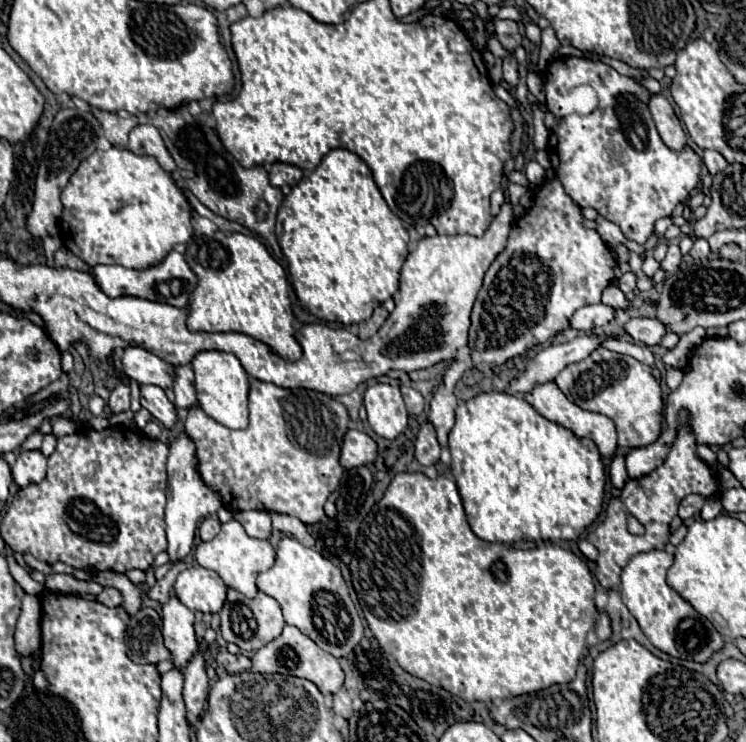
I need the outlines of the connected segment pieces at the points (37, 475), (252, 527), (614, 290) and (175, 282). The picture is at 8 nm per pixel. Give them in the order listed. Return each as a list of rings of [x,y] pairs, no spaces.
[[[21,449],[21,453],[17,455],[15,465],[11,467],[11,473],[13,473],[15,483],[19,487],[25,487],[33,481],[35,483],[43,481],[45,469],[47,469],[47,457],[43,457],[43,453]]]
[[[231,511],[233,519],[243,525],[243,529],[257,539],[267,539],[271,533],[271,517],[267,511]]]
[[[609,285],[605,291],[603,291],[603,299],[601,299],[603,305],[607,307],[613,307],[613,309],[629,309],[629,299],[623,295],[623,291],[615,285]]]
[[[175,251],[167,253],[167,257],[159,265],[151,265],[141,271],[139,269],[125,269],[121,265],[95,265],[91,269],[91,275],[95,277],[95,283],[99,285],[99,289],[103,289],[103,293],[107,293],[107,297],[131,295],[131,297],[167,303],[167,305],[173,305],[179,309],[187,309],[187,303],[189,303],[187,297],[197,285],[197,277],[189,269],[185,257]]]

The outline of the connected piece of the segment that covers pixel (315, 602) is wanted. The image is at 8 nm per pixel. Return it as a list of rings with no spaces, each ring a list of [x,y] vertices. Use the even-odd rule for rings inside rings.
[[[295,537],[279,539],[275,563],[271,569],[257,575],[257,589],[279,601],[283,617],[289,625],[295,625],[301,633],[337,659],[351,653],[353,647],[363,639],[363,625],[349,597],[341,571],[321,553],[305,547]]]

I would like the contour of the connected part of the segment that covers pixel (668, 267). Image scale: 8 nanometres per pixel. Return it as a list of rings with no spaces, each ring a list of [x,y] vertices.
[[[671,243],[665,259],[661,261],[661,269],[667,271],[667,273],[675,273],[675,271],[679,269],[681,257],[683,257],[683,255],[681,255],[681,251],[679,251],[679,245],[677,245],[677,243]]]

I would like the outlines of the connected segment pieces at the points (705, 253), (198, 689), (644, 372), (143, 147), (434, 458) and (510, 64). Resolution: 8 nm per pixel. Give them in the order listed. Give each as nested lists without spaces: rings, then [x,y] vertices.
[[[695,239],[693,249],[691,249],[691,257],[693,259],[707,259],[711,255],[709,251],[709,243],[705,239]]]
[[[197,651],[197,655],[187,665],[185,683],[183,683],[183,699],[185,699],[185,711],[187,711],[189,723],[199,721],[199,715],[203,713],[203,707],[207,703],[209,677],[205,673],[205,659],[207,655],[203,651]]]
[[[597,349],[587,359],[579,361],[575,365],[567,365],[567,369],[563,369],[555,377],[555,383],[567,395],[567,399],[573,401],[575,405],[579,405],[581,409],[607,415],[617,427],[617,443],[619,443],[619,447],[635,449],[635,447],[651,445],[651,443],[655,443],[659,439],[661,421],[663,421],[663,393],[661,393],[659,383],[651,375],[649,365],[645,365],[645,363],[641,363],[641,361],[629,357],[629,355],[619,355],[615,351],[609,351],[609,349]]]
[[[139,125],[129,133],[129,151],[133,151],[135,155],[151,155],[159,161],[159,165],[165,171],[173,171],[175,169],[175,161],[171,157],[171,153],[167,151],[159,131],[153,125]]]
[[[429,421],[421,423],[417,439],[415,439],[415,457],[421,465],[435,465],[439,461],[439,441],[435,435],[435,429]]]
[[[507,55],[507,57],[503,59],[503,79],[505,79],[511,87],[517,87],[517,83],[519,83],[517,61],[513,59],[513,55]]]

